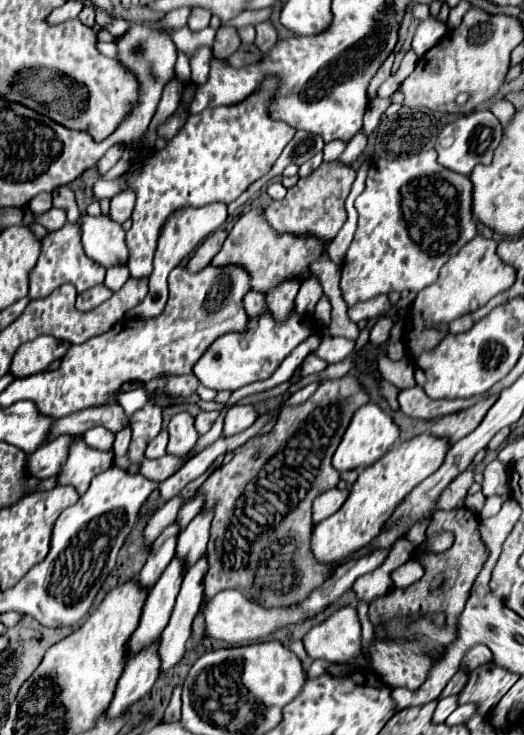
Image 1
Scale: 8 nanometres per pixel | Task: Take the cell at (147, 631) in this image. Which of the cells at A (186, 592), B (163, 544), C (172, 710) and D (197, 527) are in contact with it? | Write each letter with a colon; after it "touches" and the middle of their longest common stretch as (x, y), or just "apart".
A: touches (174, 603)
B: touches (162, 572)
C: apart
D: touches (181, 560)

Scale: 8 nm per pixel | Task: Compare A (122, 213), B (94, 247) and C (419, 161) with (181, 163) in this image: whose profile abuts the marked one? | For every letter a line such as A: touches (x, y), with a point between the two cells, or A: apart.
A: touches (134, 199)
B: touches (127, 248)
C: apart

